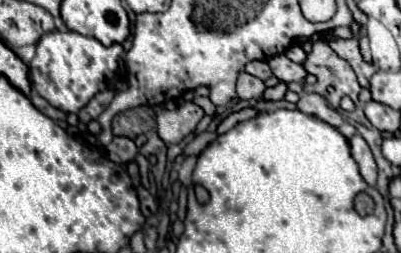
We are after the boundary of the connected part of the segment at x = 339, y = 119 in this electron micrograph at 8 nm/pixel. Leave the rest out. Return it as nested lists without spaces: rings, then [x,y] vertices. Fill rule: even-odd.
[[[303,93],[297,101],[297,109],[305,115],[313,115],[313,117],[329,123],[331,127],[339,127],[345,121],[345,117],[339,111],[331,109],[329,103],[321,95],[315,95],[315,93]]]

